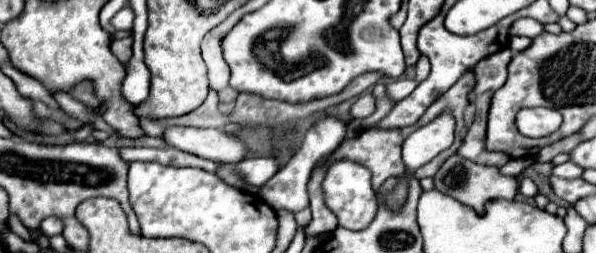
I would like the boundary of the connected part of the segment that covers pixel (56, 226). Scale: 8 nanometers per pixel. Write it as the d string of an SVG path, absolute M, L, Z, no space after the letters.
M49 216L49 218L45 218L43 222L41 222L41 228L39 228L43 234L47 234L47 236L55 236L55 234L61 234L63 232L63 222L61 222L61 218L57 218L57 216Z

